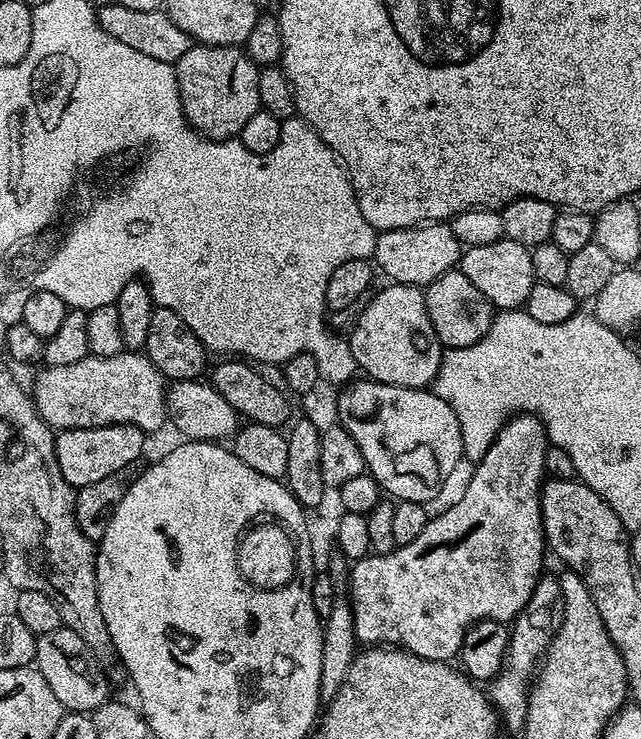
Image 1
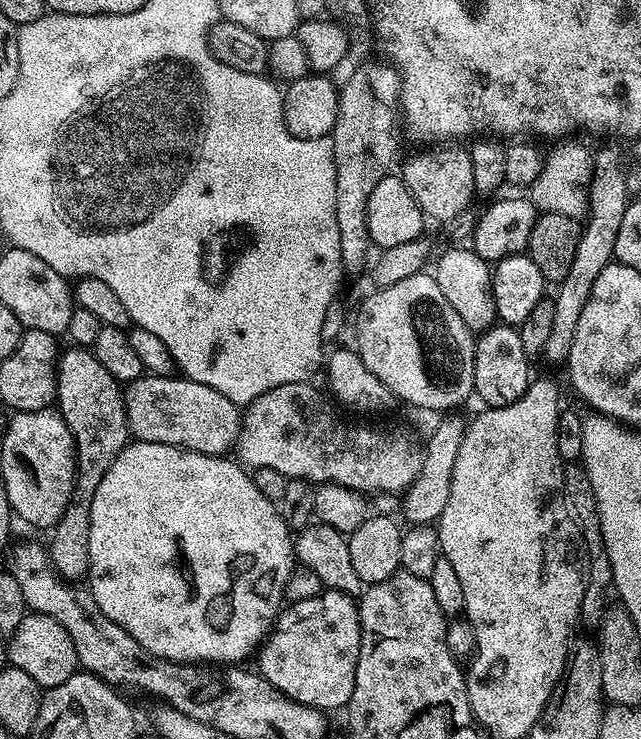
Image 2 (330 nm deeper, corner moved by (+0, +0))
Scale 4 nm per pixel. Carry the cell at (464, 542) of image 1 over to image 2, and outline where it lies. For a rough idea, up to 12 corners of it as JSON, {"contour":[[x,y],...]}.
{"contour":[[325,590],[288,604],[258,671],[284,696],[343,709],[360,609]]}

